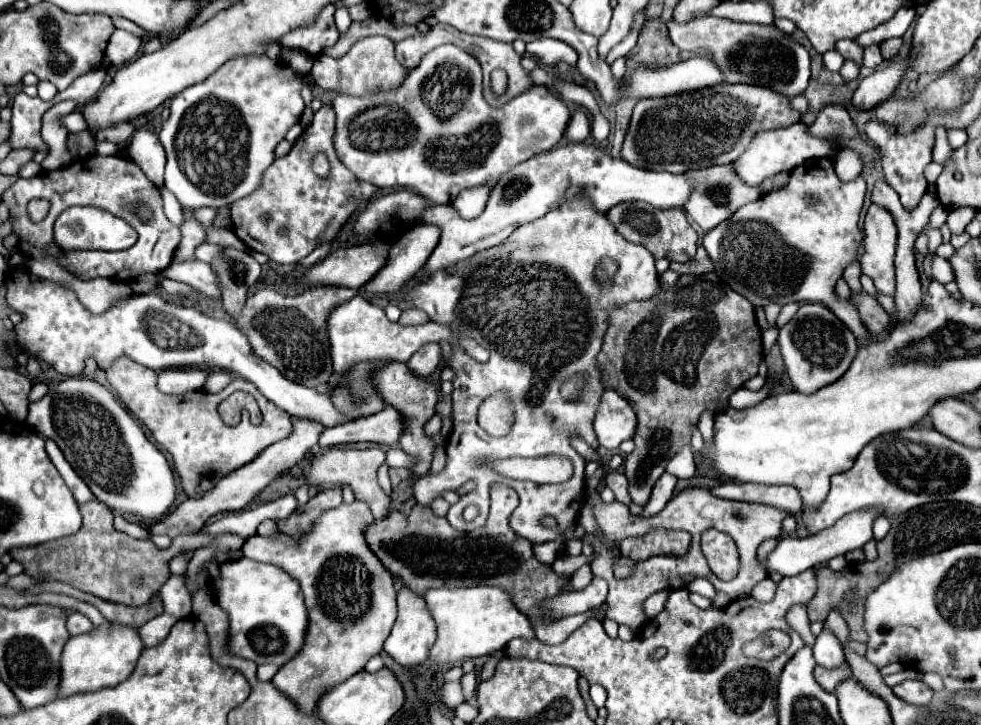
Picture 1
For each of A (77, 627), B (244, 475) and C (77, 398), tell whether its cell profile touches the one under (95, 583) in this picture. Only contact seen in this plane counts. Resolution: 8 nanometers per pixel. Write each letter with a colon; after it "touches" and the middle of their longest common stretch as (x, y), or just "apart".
A: apart
B: touches (188, 533)
C: touches (105, 504)

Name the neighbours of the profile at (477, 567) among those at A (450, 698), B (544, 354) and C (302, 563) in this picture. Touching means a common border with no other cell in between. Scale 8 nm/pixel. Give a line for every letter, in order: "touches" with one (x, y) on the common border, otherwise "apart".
A: apart
B: touches (488, 508)
C: touches (373, 553)

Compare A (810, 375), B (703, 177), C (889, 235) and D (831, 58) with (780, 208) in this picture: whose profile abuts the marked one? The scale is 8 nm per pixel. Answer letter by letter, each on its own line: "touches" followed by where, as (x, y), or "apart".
A: touches (833, 314)
B: touches (735, 211)
C: touches (862, 240)
D: apart

